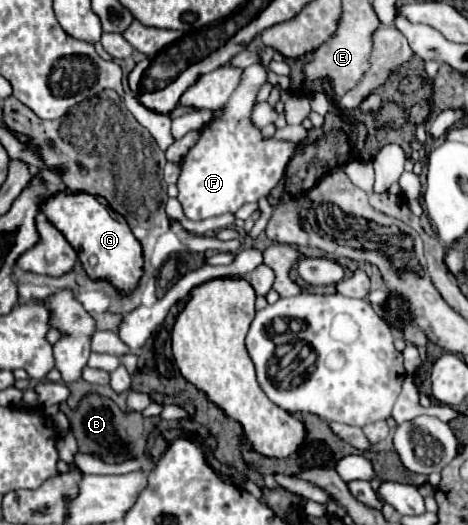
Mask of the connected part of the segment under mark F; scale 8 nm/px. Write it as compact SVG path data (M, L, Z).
M238 85L228 103L216 113L208 127L204 127L200 141L186 153L176 185L178 201L188 219L202 221L224 213L236 213L244 203L266 197L284 177L284 169L296 145L292 141L264 141L260 131L250 123L252 105L254 95L244 97Z

